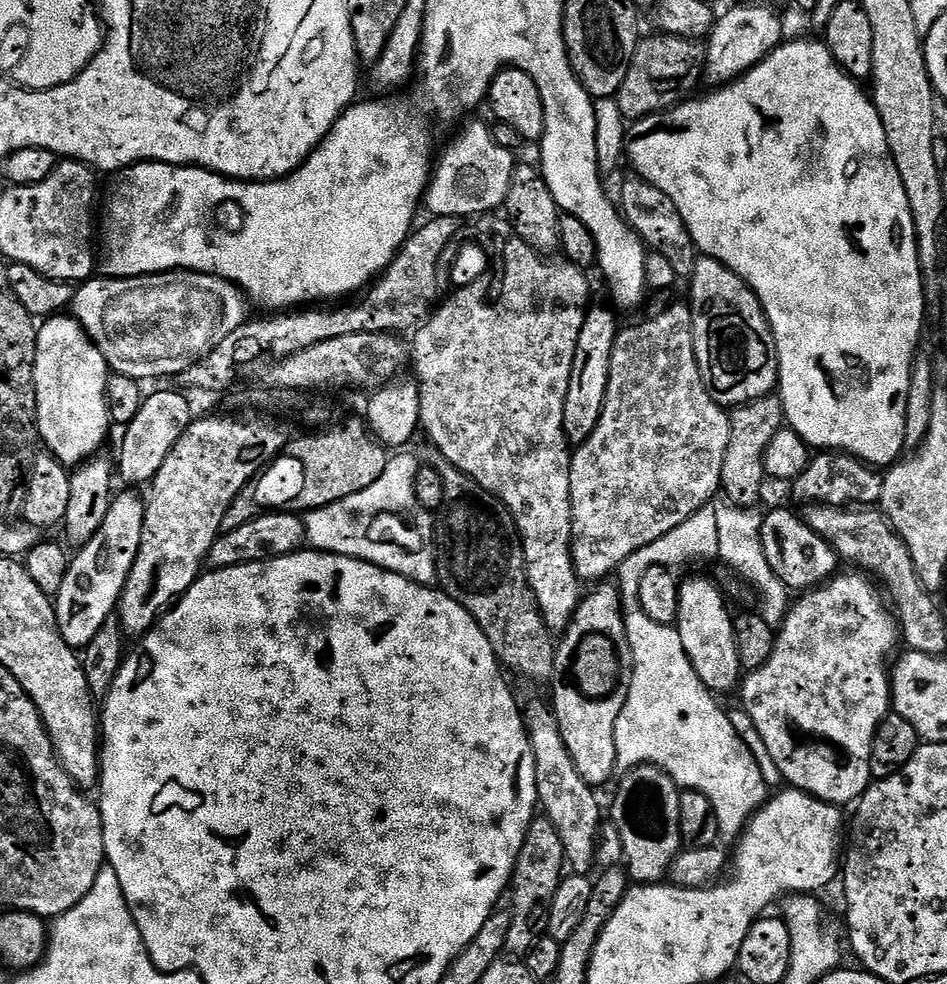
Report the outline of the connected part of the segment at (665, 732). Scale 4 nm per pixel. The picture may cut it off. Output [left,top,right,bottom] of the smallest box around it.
[614,504,770,842]

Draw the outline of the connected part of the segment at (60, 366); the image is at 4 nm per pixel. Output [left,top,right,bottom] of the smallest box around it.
[36,314,110,466]

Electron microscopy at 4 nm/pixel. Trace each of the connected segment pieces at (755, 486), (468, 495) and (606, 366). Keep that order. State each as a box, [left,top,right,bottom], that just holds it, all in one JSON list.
[[720,395,785,508],[434,463,557,685],[564,307,618,446]]

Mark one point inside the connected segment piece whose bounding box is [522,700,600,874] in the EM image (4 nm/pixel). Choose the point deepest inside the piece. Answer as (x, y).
(566, 800)

